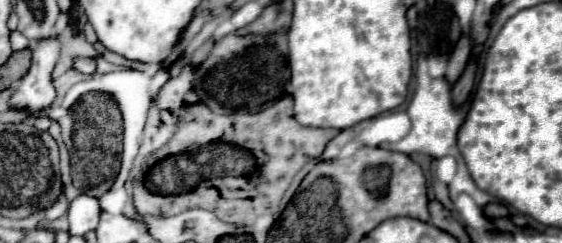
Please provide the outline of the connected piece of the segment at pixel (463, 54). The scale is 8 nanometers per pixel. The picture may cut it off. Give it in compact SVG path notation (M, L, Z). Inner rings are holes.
M463 33L461 39L457 41L453 53L451 53L449 67L447 67L447 73L445 73L445 77L447 77L449 83L455 83L459 79L461 71L465 69L465 63L469 59L469 55L471 55L471 35Z

